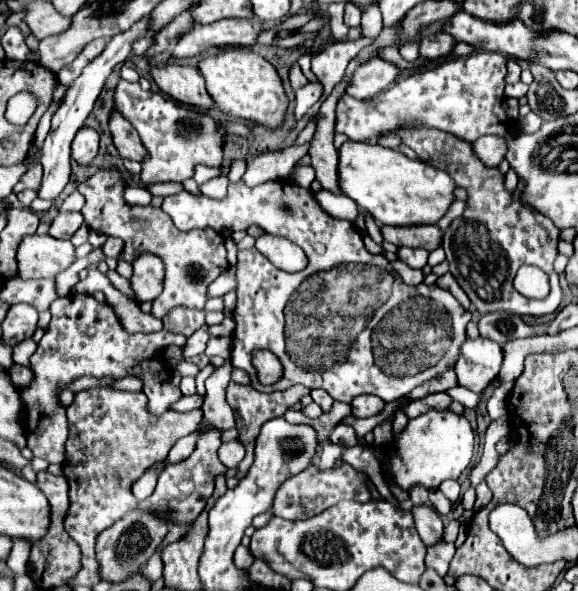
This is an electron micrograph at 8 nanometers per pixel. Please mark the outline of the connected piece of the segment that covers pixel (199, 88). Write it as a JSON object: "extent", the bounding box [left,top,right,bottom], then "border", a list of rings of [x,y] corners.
{"extent":[149,64,213,108],"border":[[[159,64],[149,68],[151,78],[161,92],[169,94],[173,100],[183,104],[195,104],[209,108],[213,104],[211,96],[205,92],[205,82],[193,66],[181,64]]]}

